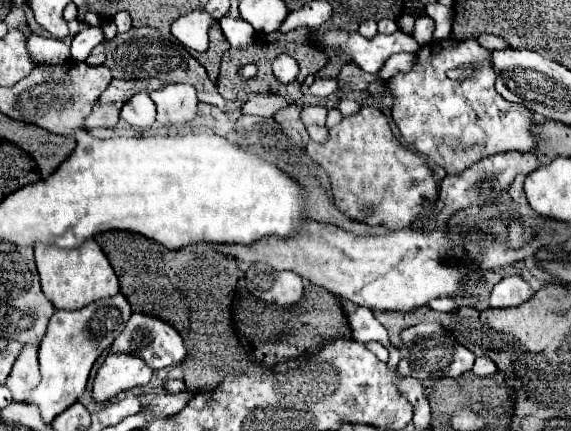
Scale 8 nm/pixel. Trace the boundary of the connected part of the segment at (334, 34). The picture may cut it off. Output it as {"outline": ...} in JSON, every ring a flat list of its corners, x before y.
{"outline":[[327,29,317,43,325,51,337,51,345,55,347,61,355,63,365,73,377,73,393,53,415,53,419,49,419,43,401,31,391,35,379,33,373,39,365,39,357,31]]}

